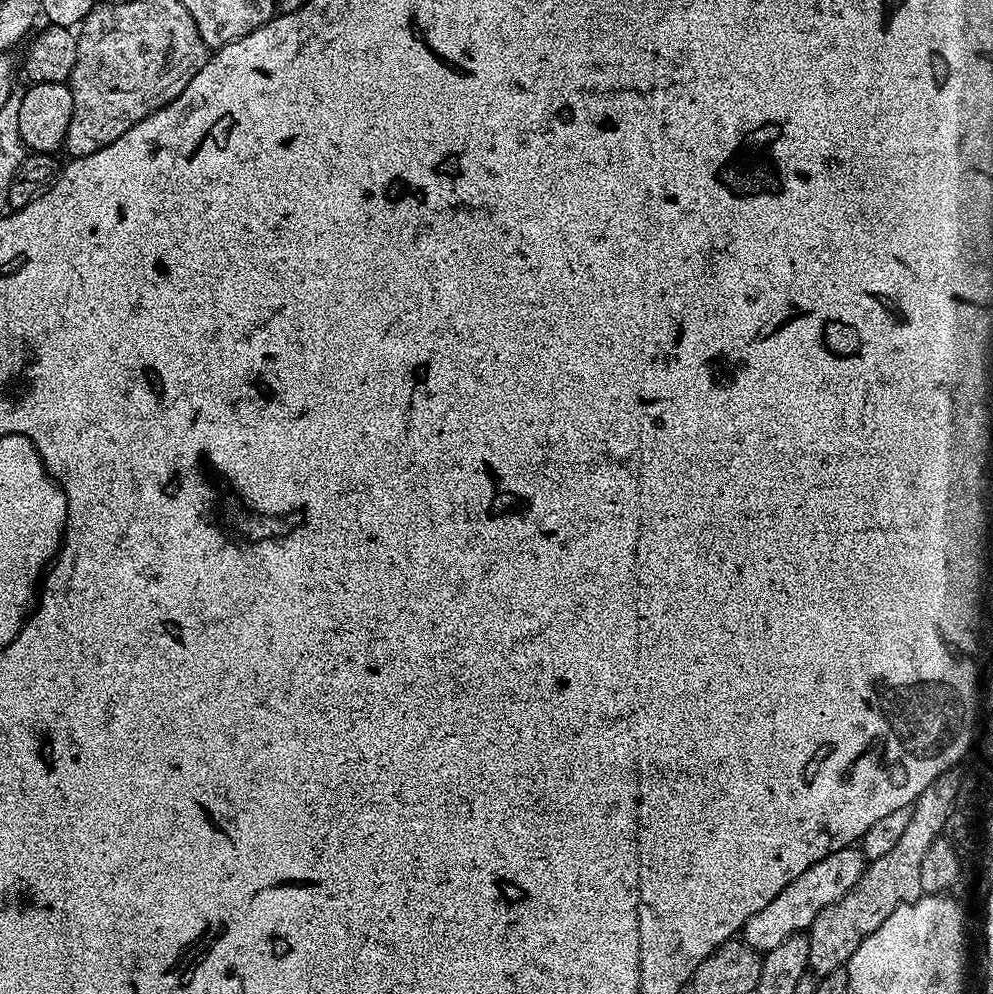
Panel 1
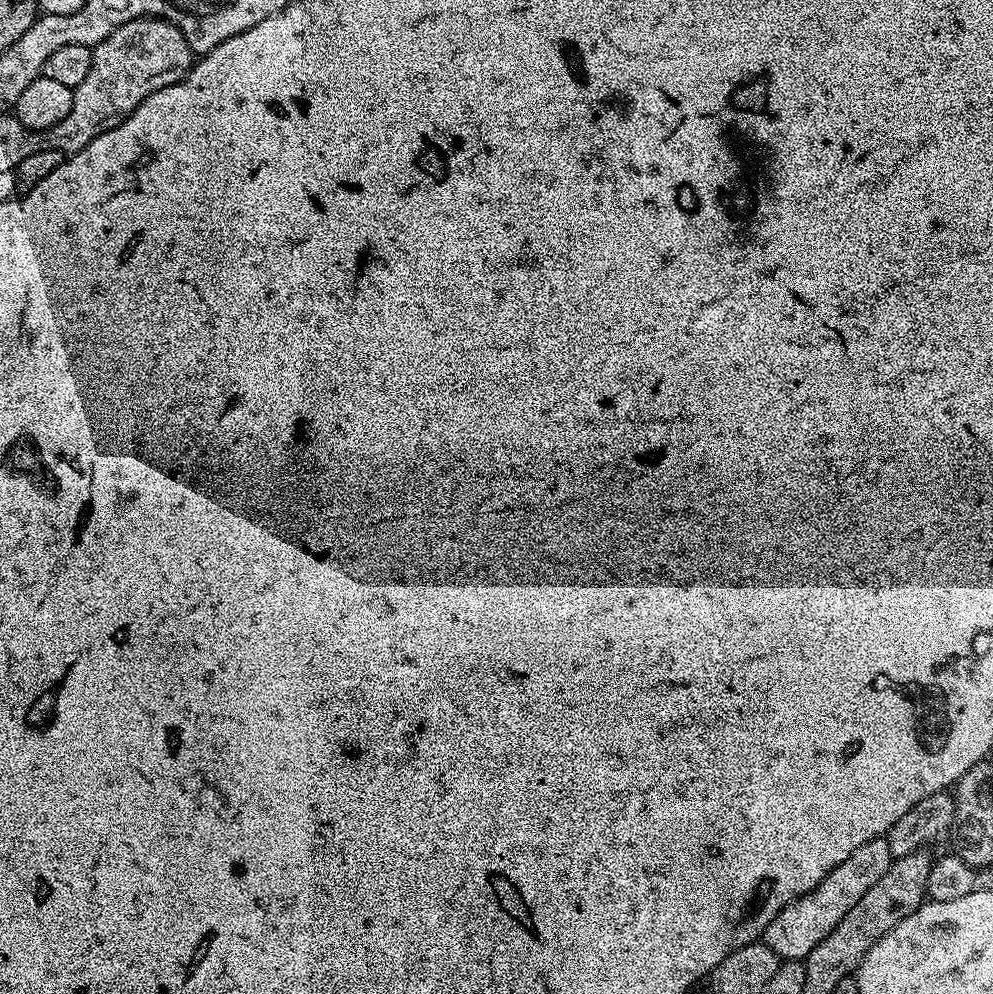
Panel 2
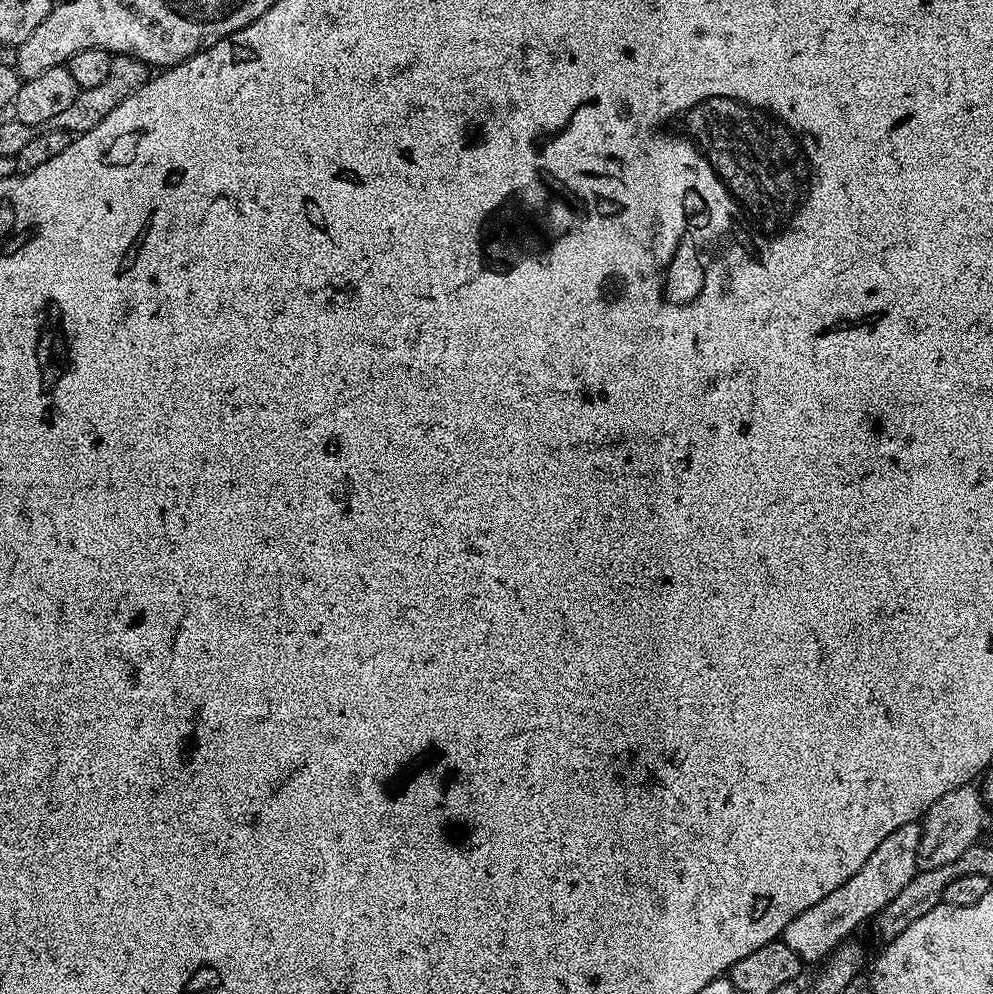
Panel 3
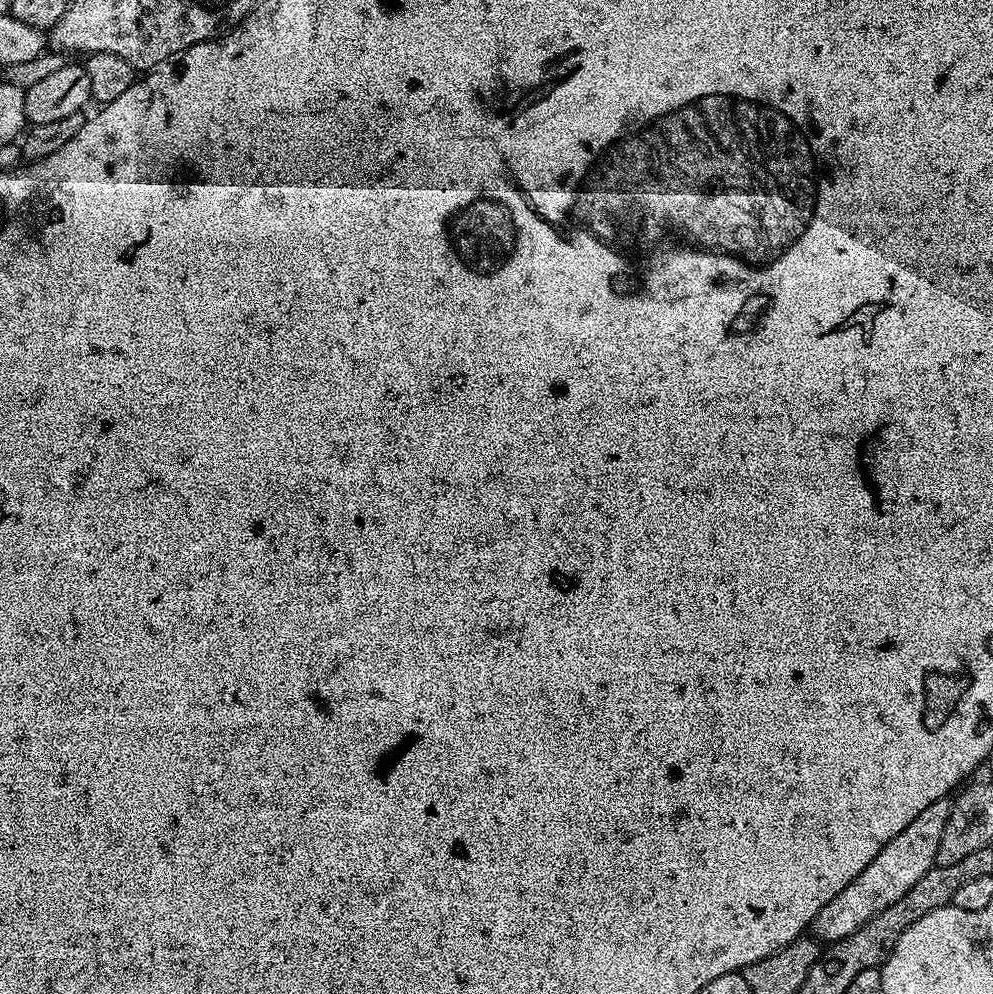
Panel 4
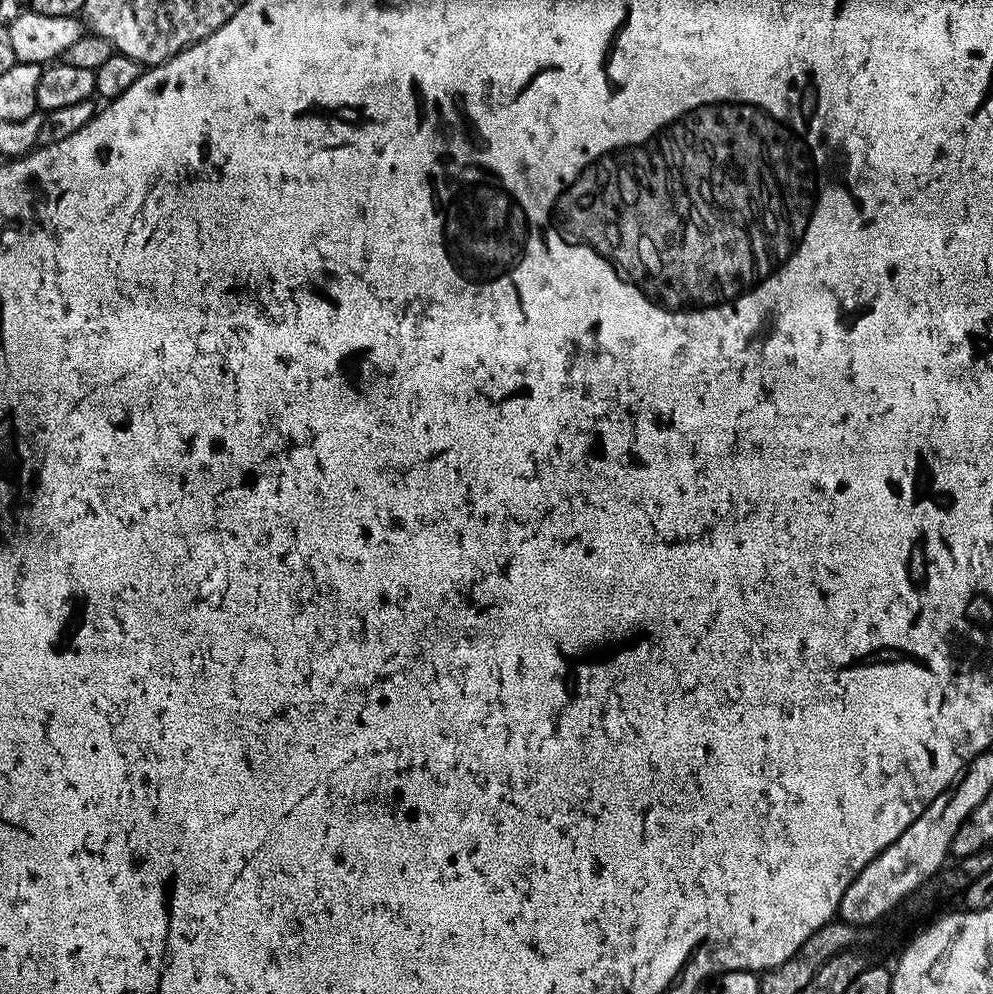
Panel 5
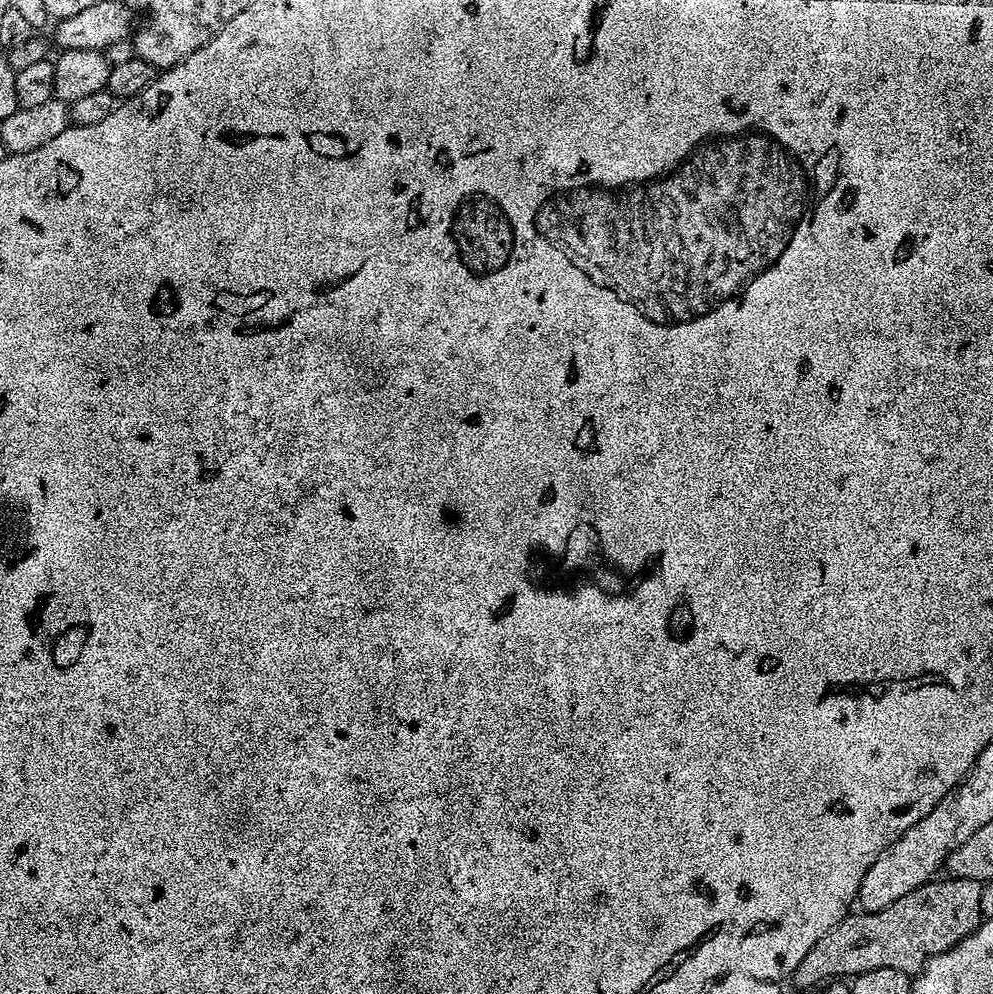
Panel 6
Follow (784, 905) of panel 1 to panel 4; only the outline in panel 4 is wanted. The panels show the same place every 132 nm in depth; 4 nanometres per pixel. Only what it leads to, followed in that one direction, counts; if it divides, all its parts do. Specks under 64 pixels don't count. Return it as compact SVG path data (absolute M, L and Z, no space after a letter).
M951 799L930 802L930 806L926 806L926 810L922 810L922 814L918 814L918 818L914 818L914 822L910 822L898 838L886 842L878 858L874 858L874 862L870 862L870 866L866 866L866 870L862 870L862 874L858 874L858 878L842 890L842 894L830 898L830 902L818 910L812 920L811 935L825 945L835 944L854 934L858 926L870 922L874 914L882 914L886 906L894 906L894 902L898 902L898 898L902 898L902 894L906 894L906 890L910 890L910 886L914 886L914 882L918 882L918 878L936 864L938 842L942 842L942 830L951 813Z

